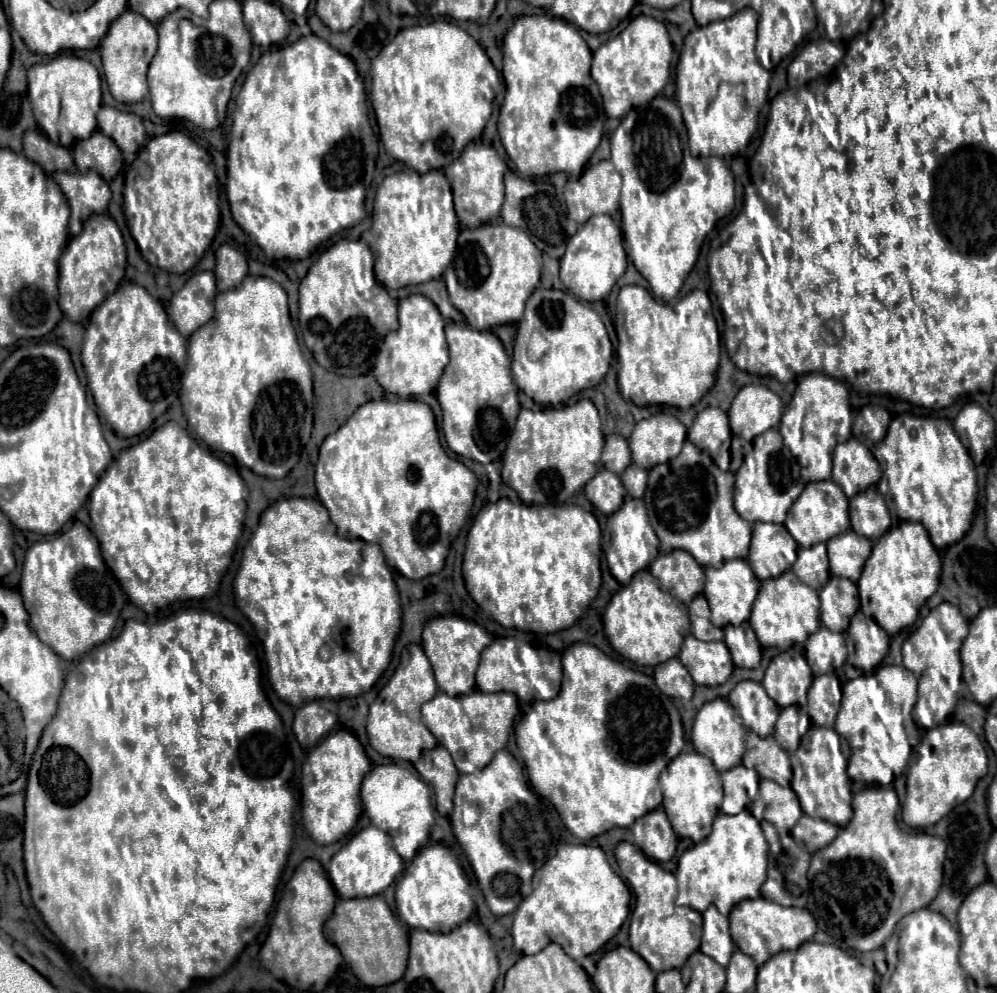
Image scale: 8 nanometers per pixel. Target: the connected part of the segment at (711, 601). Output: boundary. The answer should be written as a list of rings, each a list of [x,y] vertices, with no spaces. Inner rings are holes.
[[[732,559],[732,561],[726,561],[720,569],[706,567],[704,571],[706,571],[706,587],[699,595],[704,595],[704,599],[708,603],[710,623],[714,623],[718,629],[722,629],[722,635],[724,635],[726,625],[742,625],[750,617],[750,609],[758,595],[760,581],[744,559]]]

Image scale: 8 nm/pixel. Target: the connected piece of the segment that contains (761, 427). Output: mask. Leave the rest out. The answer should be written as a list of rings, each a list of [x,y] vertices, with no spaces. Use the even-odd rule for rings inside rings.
[[[746,385],[738,391],[728,411],[732,435],[752,441],[756,435],[778,427],[782,417],[780,397],[764,385]]]

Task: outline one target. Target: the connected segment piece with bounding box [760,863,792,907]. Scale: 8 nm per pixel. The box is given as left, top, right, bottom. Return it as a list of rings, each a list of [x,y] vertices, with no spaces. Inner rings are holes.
[[[772,863],[770,865],[770,873],[768,873],[768,879],[764,881],[762,885],[762,895],[770,901],[776,901],[778,905],[784,905],[784,907],[790,907],[792,905],[792,895],[784,889],[784,877],[780,877],[780,871],[776,869],[776,865]]]

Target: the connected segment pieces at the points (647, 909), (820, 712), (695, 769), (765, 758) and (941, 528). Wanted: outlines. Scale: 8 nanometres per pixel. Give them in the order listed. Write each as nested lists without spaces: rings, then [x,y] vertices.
[[[622,841],[616,847],[616,861],[620,865],[620,873],[624,875],[624,879],[630,883],[636,903],[630,915],[629,941],[632,949],[644,957],[644,961],[648,961],[648,965],[652,967],[652,971],[662,973],[668,969],[680,969],[686,959],[698,951],[700,947],[700,937],[702,937],[702,915],[690,907],[678,907],[676,899],[678,899],[678,885],[676,890],[676,877],[668,871],[664,871],[656,861],[648,859],[636,845]]]
[[[835,674],[820,675],[808,689],[805,710],[814,725],[834,727],[842,698],[842,685]]]
[[[696,751],[680,753],[662,773],[660,773],[660,791],[664,795],[664,811],[672,823],[672,829],[694,843],[704,841],[712,829],[712,821],[718,815],[722,803],[722,781],[718,769],[712,761]]]
[[[750,731],[746,739],[746,755],[752,759],[760,777],[772,779],[782,787],[790,787],[790,755],[776,745],[774,737],[758,737]]]
[[[904,413],[895,416],[888,427],[884,441],[873,450],[880,464],[882,476],[878,490],[885,497],[891,517],[897,521],[918,521],[926,527],[932,543],[938,549],[944,549],[960,537],[964,537],[971,528],[977,507],[977,478],[974,461],[968,455],[966,447],[960,443],[952,423],[938,417],[919,417]]]

